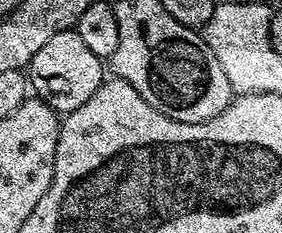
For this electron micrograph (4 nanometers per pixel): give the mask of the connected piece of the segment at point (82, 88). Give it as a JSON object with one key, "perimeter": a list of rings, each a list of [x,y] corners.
{"perimeter":[[[71,28],[54,35],[38,50],[38,55],[34,55],[26,66],[26,76],[31,92],[39,100],[45,101],[56,114],[67,115],[82,107],[82,103],[98,91],[100,84],[106,80],[106,65],[101,57],[90,51],[90,47],[86,47],[82,35]]]}

